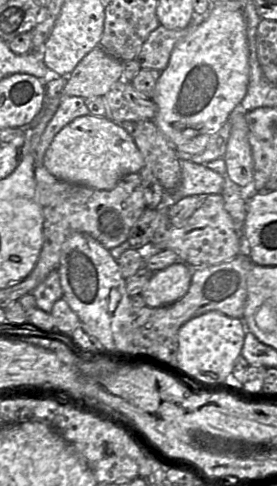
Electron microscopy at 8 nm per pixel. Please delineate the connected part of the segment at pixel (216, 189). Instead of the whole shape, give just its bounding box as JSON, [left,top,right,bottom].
[165,160,225,206]

